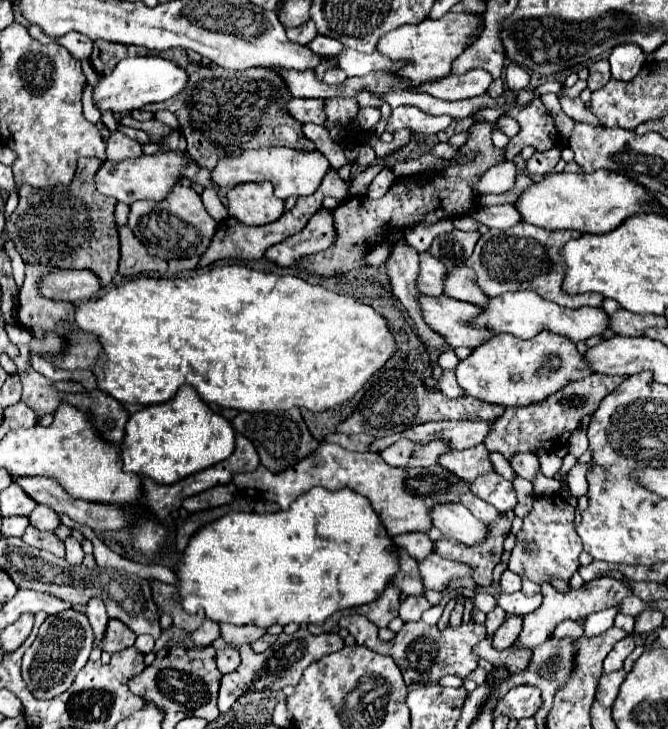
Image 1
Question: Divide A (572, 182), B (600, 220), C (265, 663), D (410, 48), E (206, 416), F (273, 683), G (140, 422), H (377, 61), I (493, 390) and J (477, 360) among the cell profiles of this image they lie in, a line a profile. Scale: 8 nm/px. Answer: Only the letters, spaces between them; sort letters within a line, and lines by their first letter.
A B
C F
D
E G
H
I J

